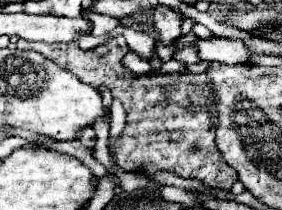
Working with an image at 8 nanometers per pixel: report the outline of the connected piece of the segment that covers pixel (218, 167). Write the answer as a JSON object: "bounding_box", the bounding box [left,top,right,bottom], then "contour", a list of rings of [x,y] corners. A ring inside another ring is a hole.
{"bounding_box":[17,36,237,192],"contour":[[[121,36],[93,50],[81,50],[77,44],[39,44],[27,40],[19,40],[17,48],[41,52],[93,88],[111,88],[113,98],[119,98],[127,110],[127,124],[115,146],[117,166],[125,172],[153,176],[155,172],[165,170],[181,178],[197,178],[203,184],[225,192],[237,182],[237,172],[223,162],[215,146],[219,118],[213,102],[217,94],[211,88],[211,78],[207,74],[163,74],[163,80],[159,74],[135,76],[121,62],[129,52],[127,42]]]}

